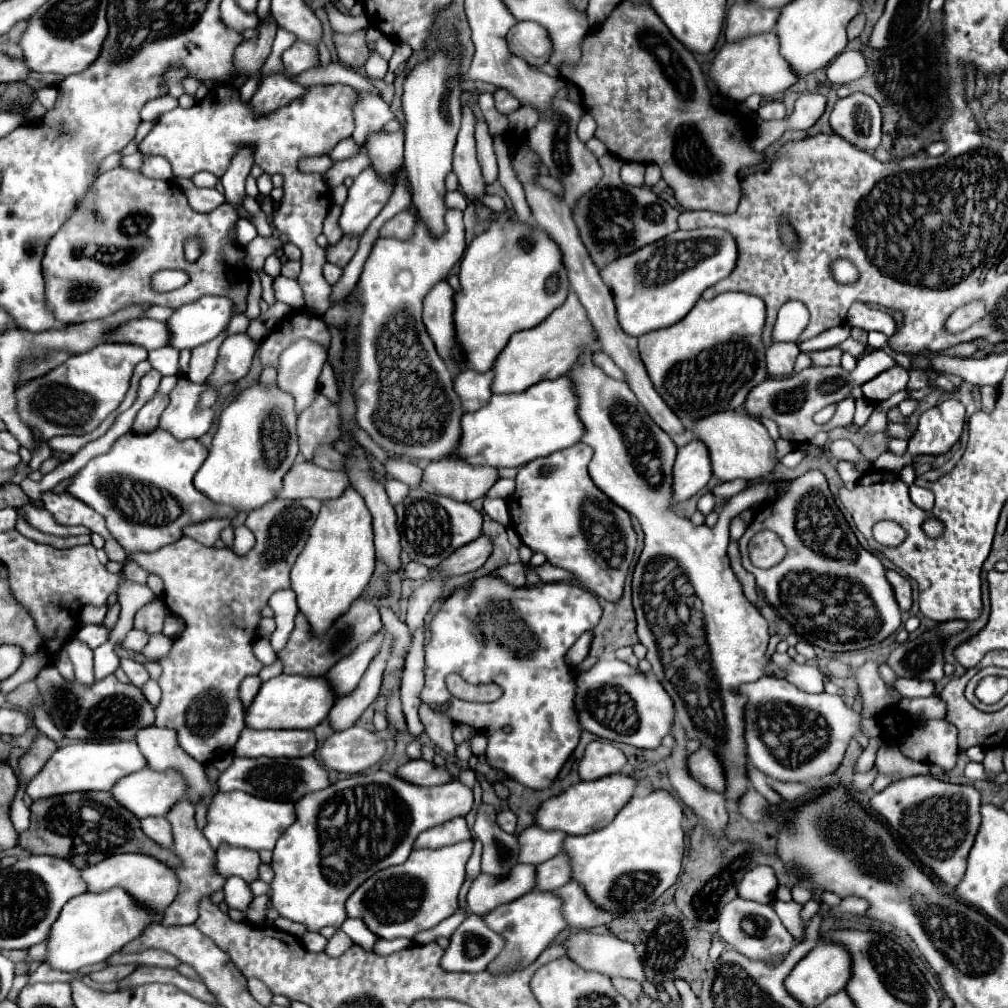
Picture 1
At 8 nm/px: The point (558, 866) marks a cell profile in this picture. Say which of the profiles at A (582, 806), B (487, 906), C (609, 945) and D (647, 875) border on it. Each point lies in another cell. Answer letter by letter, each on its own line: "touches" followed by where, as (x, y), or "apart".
A: apart
B: touches (535, 877)
C: apart
D: touches (569, 863)

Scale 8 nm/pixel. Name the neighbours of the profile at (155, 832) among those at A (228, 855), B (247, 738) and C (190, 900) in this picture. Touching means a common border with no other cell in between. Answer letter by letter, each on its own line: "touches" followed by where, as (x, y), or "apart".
A: apart
B: apart
C: touches (171, 830)

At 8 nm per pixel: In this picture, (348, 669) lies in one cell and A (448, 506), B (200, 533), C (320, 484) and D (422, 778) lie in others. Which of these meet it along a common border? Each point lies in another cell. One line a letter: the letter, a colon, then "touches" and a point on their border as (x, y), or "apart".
A: apart
B: apart
C: apart
D: apart

